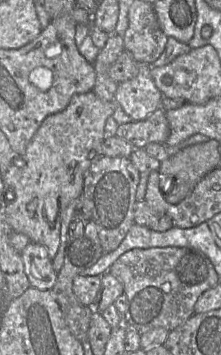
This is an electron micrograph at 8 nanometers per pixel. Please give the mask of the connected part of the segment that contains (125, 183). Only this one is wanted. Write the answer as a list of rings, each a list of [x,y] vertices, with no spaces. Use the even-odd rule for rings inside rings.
[[[103,155],[86,172],[83,190],[76,202],[77,215],[93,222],[104,254],[114,251],[134,223],[136,190],[140,172],[130,158]]]

